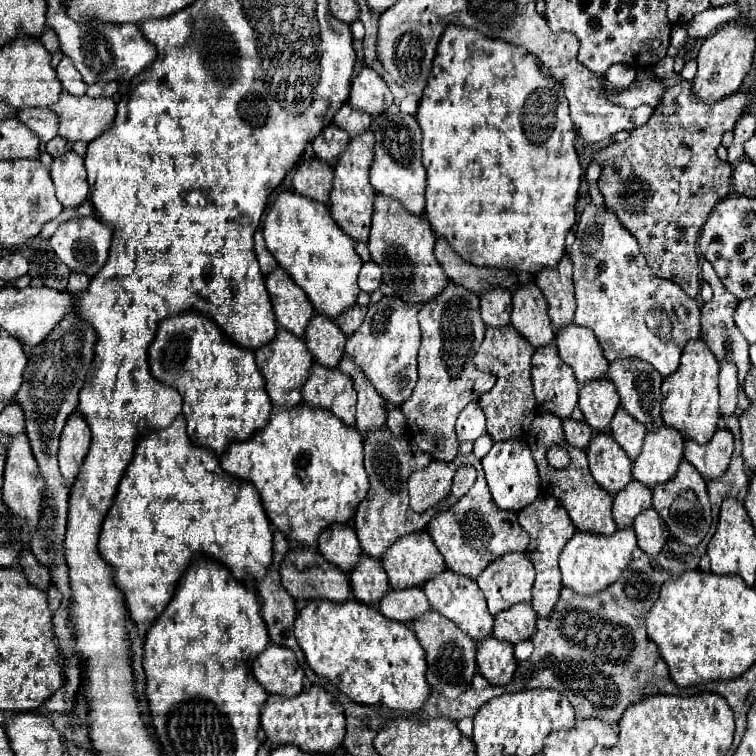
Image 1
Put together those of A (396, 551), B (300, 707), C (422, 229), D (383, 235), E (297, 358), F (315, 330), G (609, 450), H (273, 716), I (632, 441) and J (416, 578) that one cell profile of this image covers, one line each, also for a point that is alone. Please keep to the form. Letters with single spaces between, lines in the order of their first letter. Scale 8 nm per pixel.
A J
B H
C D
E
F
G
I

